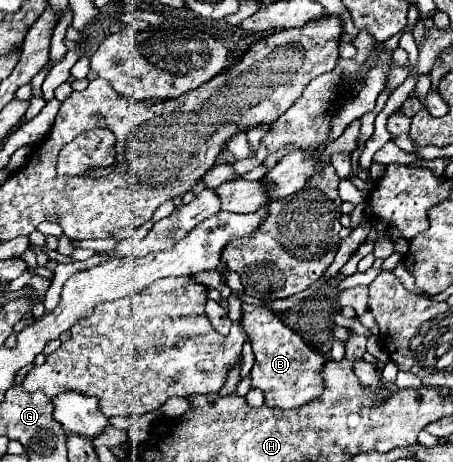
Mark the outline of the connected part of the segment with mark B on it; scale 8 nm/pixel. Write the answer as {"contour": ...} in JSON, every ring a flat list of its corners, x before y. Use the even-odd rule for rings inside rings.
{"contour":[[247,305,241,319,255,353,255,365,251,369,251,387,257,387,265,393,265,405,291,409,305,405,323,393,323,365,327,363,325,355,311,347,297,331,285,325,277,313,263,305]]}

